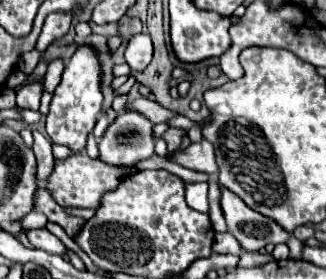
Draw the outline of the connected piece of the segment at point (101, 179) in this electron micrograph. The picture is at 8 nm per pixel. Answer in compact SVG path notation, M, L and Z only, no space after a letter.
M70 154L68 158L54 162L54 170L46 180L46 188L62 208L96 208L100 206L100 196L108 190L114 190L132 170L136 172L136 168L116 168L100 162L98 158L92 160L88 154Z

